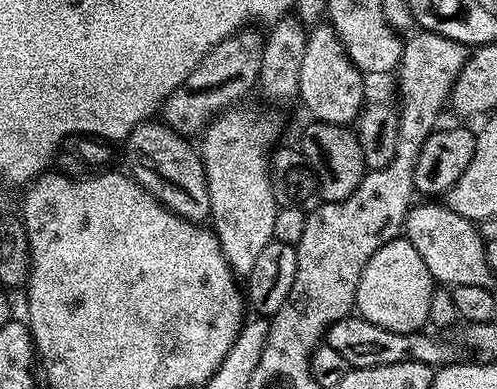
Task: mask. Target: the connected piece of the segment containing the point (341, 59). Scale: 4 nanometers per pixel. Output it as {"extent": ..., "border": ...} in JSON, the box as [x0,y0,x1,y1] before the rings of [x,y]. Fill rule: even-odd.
{"extent":[299,24,366,126],"border":[[[319,24],[307,31],[305,40],[305,56],[302,58],[301,80],[299,101],[304,101],[306,109],[312,113],[311,117],[317,122],[329,122],[339,126],[347,126],[355,123],[366,105],[364,98],[365,75],[361,74],[359,68],[350,60],[338,32],[330,24]]]}

